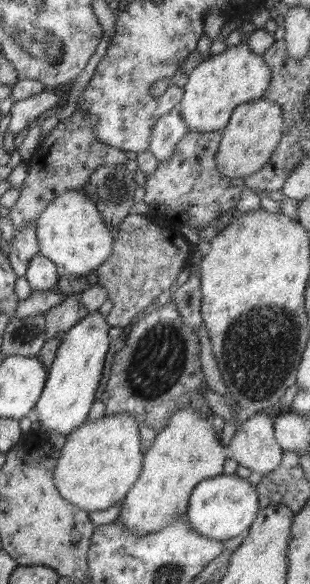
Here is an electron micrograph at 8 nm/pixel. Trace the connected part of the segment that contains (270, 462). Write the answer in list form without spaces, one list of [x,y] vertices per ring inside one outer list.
[[[267,413],[247,417],[228,445],[228,456],[252,472],[267,474],[282,461],[282,448],[274,437],[274,421]]]

